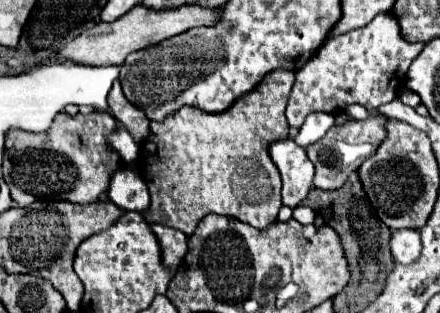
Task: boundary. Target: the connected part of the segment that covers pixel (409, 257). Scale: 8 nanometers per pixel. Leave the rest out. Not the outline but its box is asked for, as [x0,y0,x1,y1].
[392,229,422,265]

